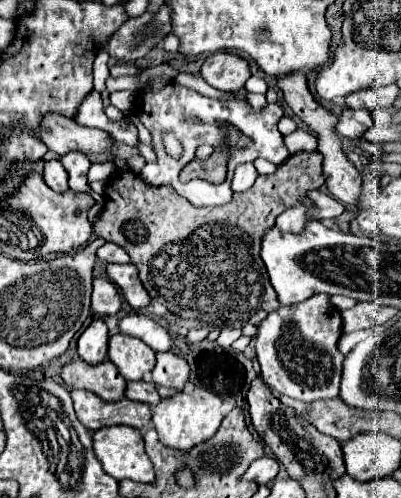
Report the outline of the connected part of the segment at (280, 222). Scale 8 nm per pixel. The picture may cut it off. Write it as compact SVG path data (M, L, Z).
M306 198L302 200L300 206L296 206L296 208L286 208L286 210L276 218L276 226L278 226L280 230L284 230L284 232L298 232L298 230L302 230L304 222L308 222L308 218L306 218L306 210L308 210L308 208L310 208L310 204L308 204Z

